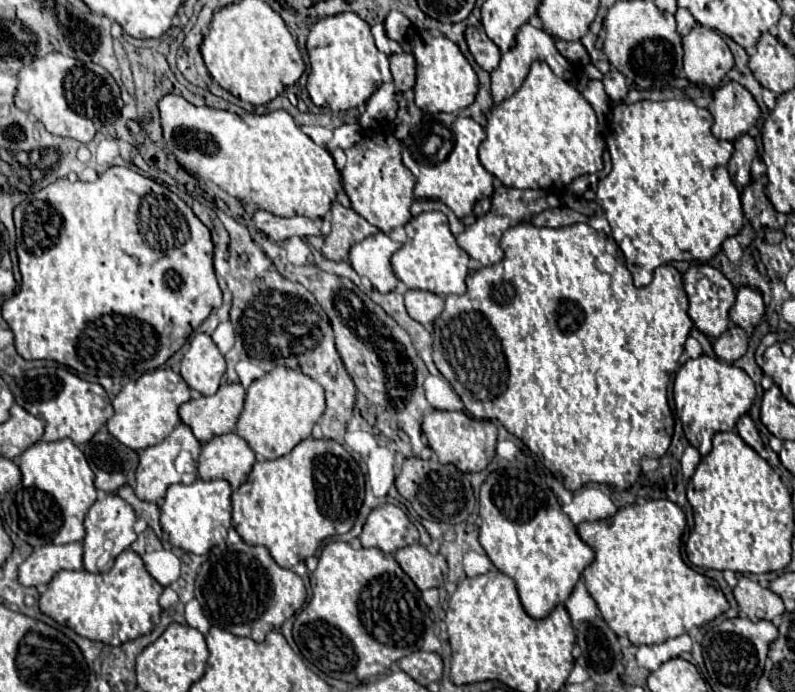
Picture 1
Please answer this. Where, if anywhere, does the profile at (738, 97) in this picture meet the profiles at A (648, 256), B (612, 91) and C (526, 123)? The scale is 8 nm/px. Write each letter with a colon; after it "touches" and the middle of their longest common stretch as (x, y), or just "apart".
A: touches (711, 127)
B: apart
C: apart

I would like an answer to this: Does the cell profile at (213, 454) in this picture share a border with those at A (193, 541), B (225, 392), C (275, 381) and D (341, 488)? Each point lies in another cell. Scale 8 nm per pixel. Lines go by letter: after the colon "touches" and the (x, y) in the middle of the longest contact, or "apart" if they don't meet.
A: touches (217, 478)
B: touches (218, 435)
C: touches (246, 443)
D: touches (247, 477)

